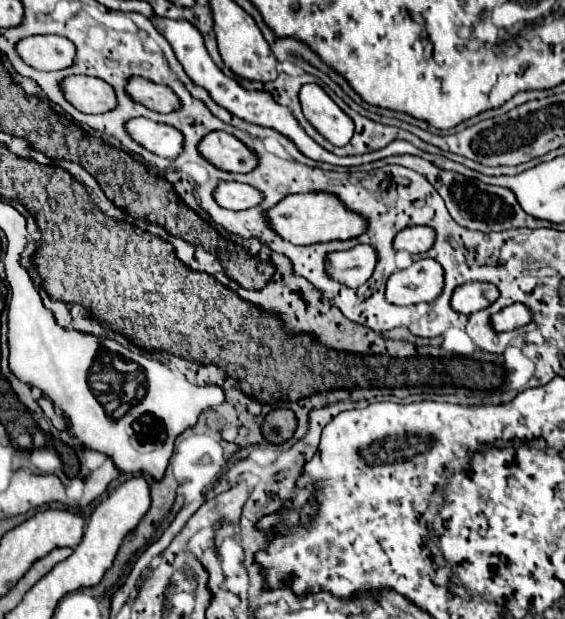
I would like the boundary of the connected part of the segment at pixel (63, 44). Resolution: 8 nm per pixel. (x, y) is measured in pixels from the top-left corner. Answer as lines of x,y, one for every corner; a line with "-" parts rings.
31,36
17,44
17,54
37,70
63,70
75,64
75,44
63,36

